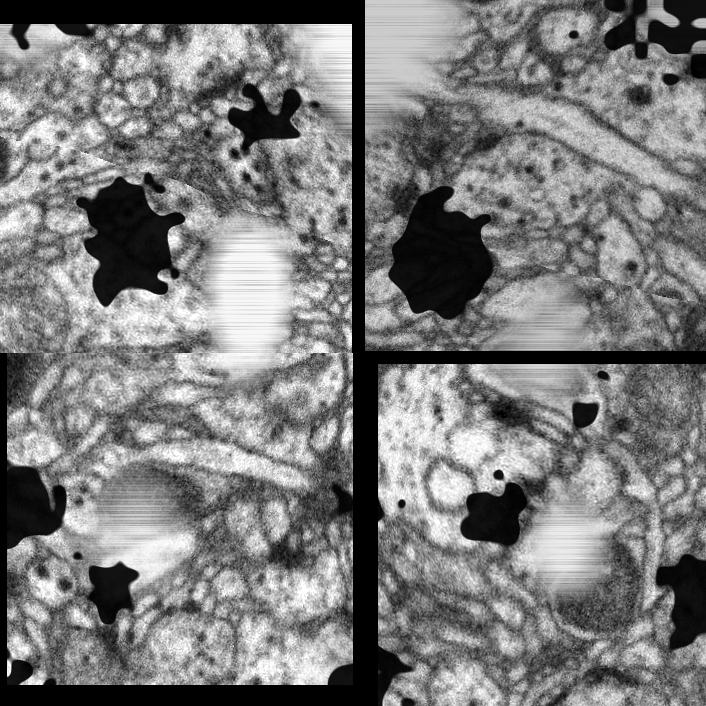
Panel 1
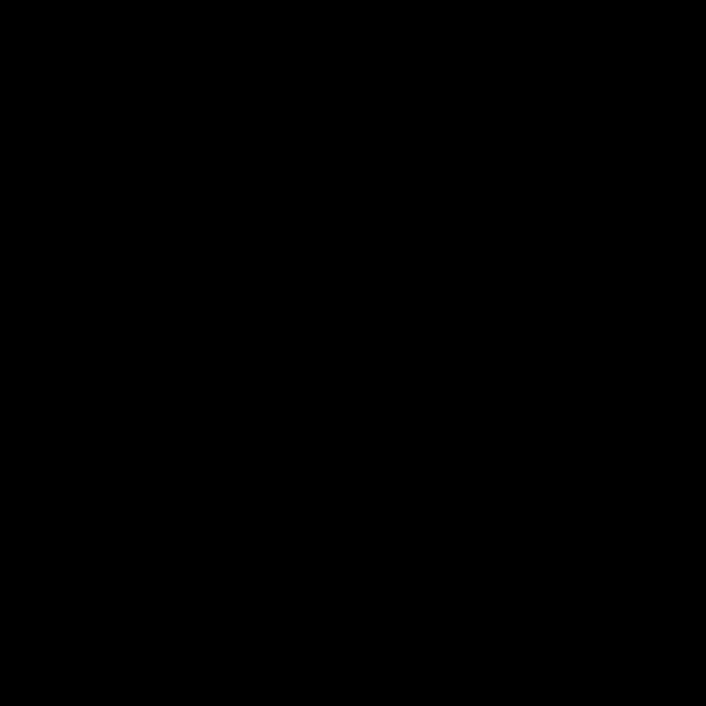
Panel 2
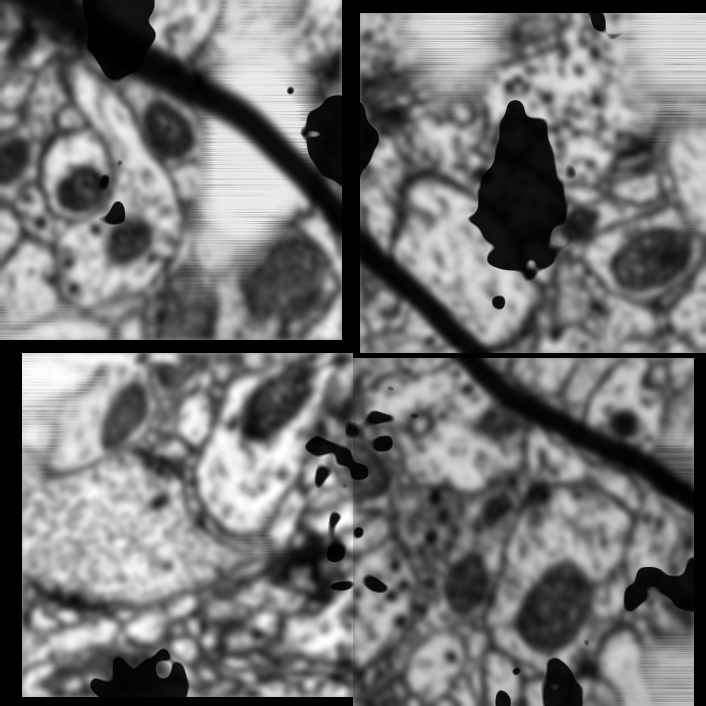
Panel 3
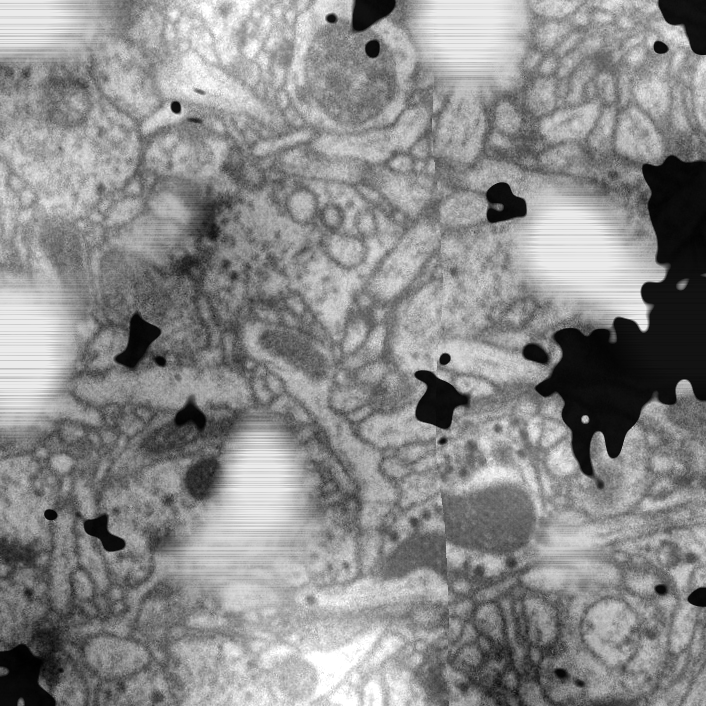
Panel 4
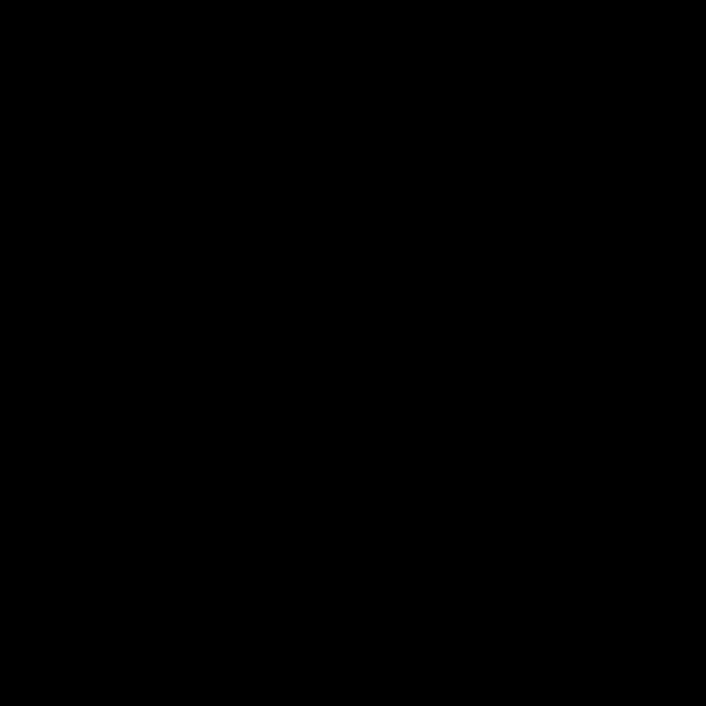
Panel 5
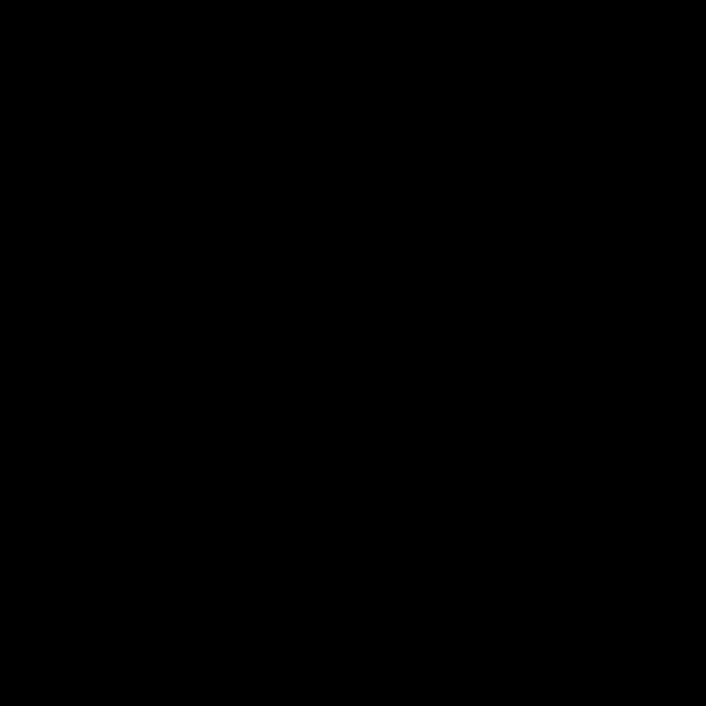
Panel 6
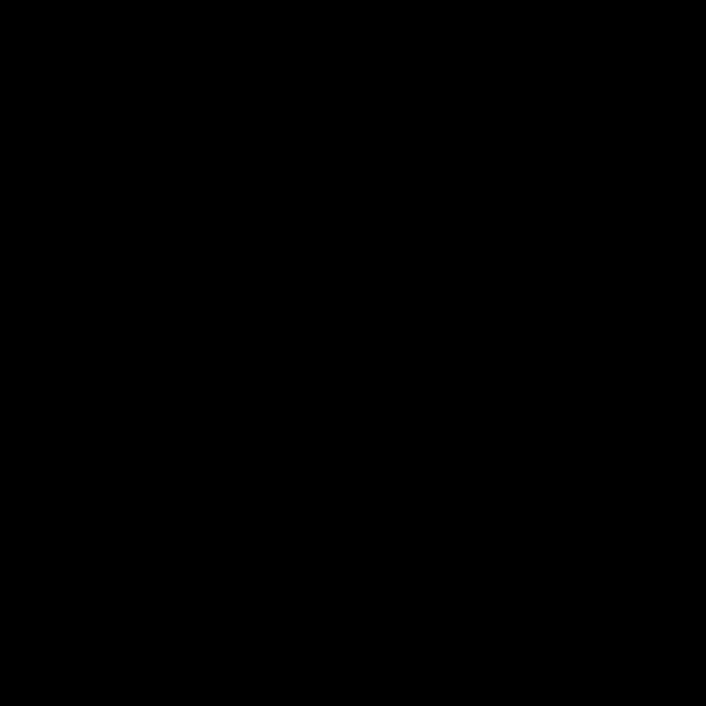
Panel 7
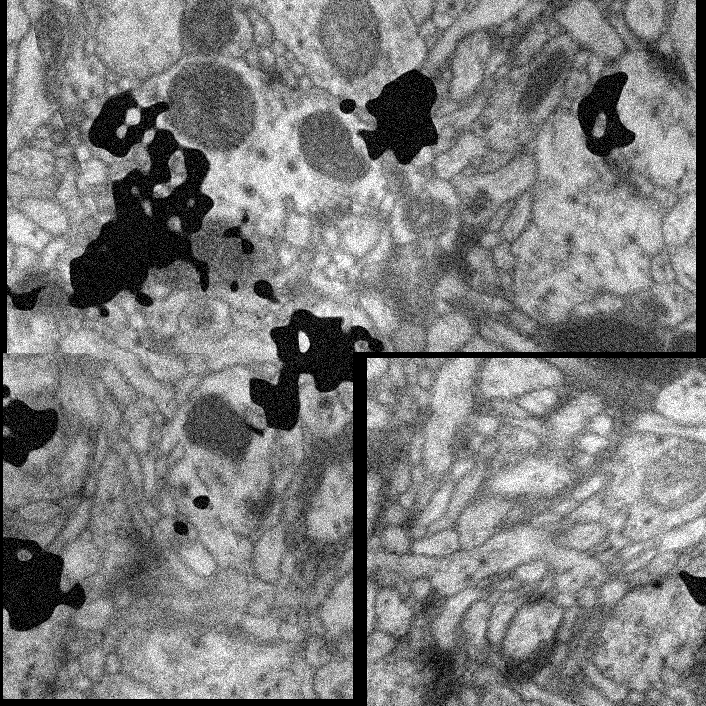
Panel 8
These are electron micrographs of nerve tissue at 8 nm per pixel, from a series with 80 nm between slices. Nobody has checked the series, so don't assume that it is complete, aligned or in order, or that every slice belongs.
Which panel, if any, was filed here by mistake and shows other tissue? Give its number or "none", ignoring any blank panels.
3

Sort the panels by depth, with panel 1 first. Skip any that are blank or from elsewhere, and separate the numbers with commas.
1, 4, 8

